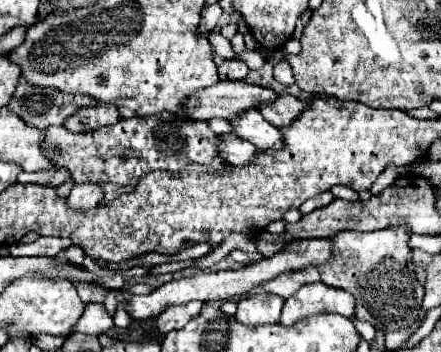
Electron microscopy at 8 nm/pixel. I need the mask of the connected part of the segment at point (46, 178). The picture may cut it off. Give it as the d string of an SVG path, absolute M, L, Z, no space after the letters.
M54 165L50 171L20 173L18 175L20 183L42 183L42 185L50 185L50 187L60 187L68 179L70 179L68 171L64 171L64 167L60 167L60 165Z

